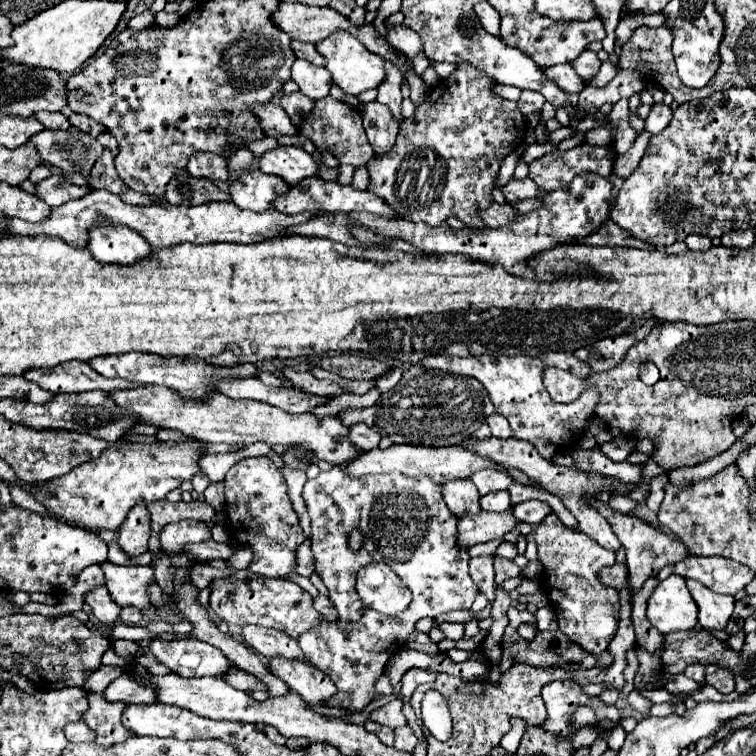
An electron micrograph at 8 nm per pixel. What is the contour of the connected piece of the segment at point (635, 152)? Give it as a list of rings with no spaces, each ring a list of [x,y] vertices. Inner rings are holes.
[[[642,131],[642,133],[638,133],[636,135],[636,139],[634,139],[634,143],[632,143],[632,147],[626,151],[626,153],[622,153],[622,155],[618,155],[616,157],[616,165],[614,165],[614,175],[618,175],[618,177],[628,177],[636,167],[638,167],[638,163],[640,163],[640,159],[642,159],[642,155],[644,155],[644,151],[646,151],[646,147],[648,147],[648,141],[650,141],[650,133],[648,131]]]

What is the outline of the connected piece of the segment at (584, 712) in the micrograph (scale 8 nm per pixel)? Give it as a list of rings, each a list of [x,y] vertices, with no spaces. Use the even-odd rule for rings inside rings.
[[[580,707],[578,711],[576,711],[576,721],[574,721],[574,731],[572,733],[576,733],[578,729],[582,729],[582,727],[586,727],[586,725],[594,725],[596,723],[596,717],[594,717],[594,711],[590,709],[590,707]]]

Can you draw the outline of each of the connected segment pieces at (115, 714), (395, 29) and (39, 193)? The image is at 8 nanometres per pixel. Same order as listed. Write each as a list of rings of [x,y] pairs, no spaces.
[[[88,693],[88,709],[82,721],[90,729],[94,729],[98,745],[112,747],[136,735],[136,733],[128,733],[128,729],[124,729],[122,725],[124,709],[126,709],[124,703],[110,703],[104,699],[102,693]]]
[[[384,21],[384,27],[388,31],[388,41],[398,49],[402,51],[408,59],[412,59],[414,55],[418,55],[422,51],[422,41],[420,37],[412,31],[412,29],[406,29],[406,25],[390,25]]]
[[[52,175],[40,183],[36,183],[36,197],[46,201],[50,207],[58,207],[66,201],[72,201],[76,197],[82,197],[90,193],[90,187],[78,187],[78,185],[64,185],[62,187],[62,175]]]

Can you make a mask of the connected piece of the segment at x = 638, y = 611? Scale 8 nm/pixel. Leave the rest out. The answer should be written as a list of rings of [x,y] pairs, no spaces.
[[[650,577],[644,583],[644,587],[634,595],[634,601],[632,601],[632,623],[634,623],[638,645],[642,649],[646,649],[646,651],[650,651],[650,653],[654,653],[654,655],[660,657],[660,653],[664,649],[664,635],[656,627],[652,627],[652,623],[646,617],[648,597],[656,589],[656,585],[658,585],[658,579]]]

